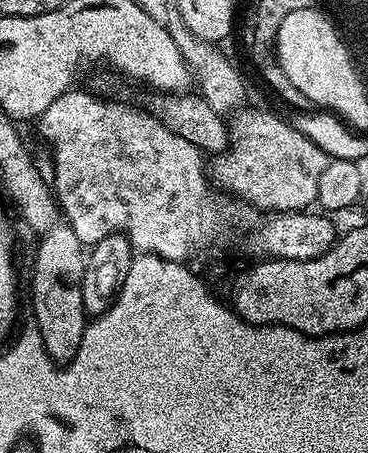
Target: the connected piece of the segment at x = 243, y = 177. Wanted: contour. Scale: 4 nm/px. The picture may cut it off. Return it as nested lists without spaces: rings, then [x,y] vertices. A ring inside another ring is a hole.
[[[242,108],[228,119],[229,127],[229,145],[219,154],[212,155],[211,161],[207,166],[207,174],[211,179],[212,185],[218,191],[224,192],[232,197],[242,199],[249,203],[250,206],[257,207],[262,212],[301,212],[306,208],[312,207],[317,200],[319,192],[319,176],[323,176],[323,168],[327,168],[327,164],[331,158],[325,154],[322,148],[317,147],[301,132],[297,131],[288,121],[285,122],[281,118],[276,118],[273,114],[268,114],[265,110],[249,110],[250,108]]]

